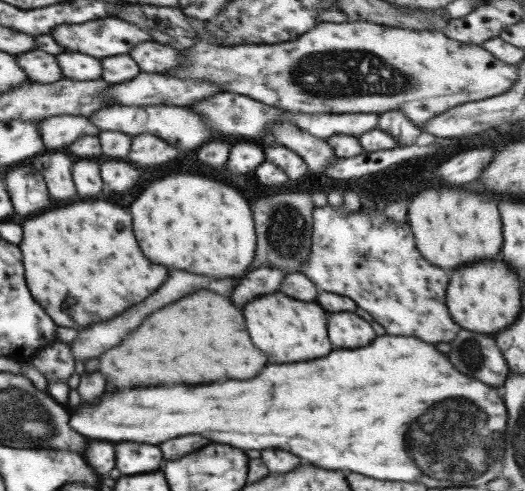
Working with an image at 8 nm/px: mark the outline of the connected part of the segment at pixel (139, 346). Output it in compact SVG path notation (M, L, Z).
M196 290L144 318L118 346L100 356L98 372L114 388L208 384L216 380L252 378L266 364L246 334L244 318L228 298L208 290Z

